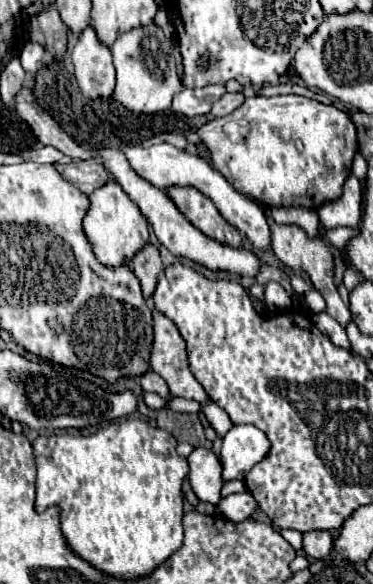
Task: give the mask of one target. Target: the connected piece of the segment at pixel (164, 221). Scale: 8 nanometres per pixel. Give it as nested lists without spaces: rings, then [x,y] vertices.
[[[97,150],[97,154],[103,158],[103,166],[115,176],[115,180],[123,186],[123,190],[127,192],[127,196],[139,206],[139,210],[143,212],[143,216],[149,220],[155,236],[159,238],[159,242],[175,256],[183,256],[189,258],[209,270],[227,270],[227,272],[235,272],[235,274],[243,274],[243,276],[255,276],[261,268],[261,260],[249,252],[249,250],[237,250],[231,248],[227,244],[221,244],[209,236],[205,236],[203,232],[199,232],[175,206],[175,202],[167,196],[165,190],[155,188],[153,184],[149,184],[147,180],[143,180],[141,176],[137,176],[137,172],[127,164],[127,158],[123,156],[121,150],[109,150],[111,154],[105,156],[105,150]]]

